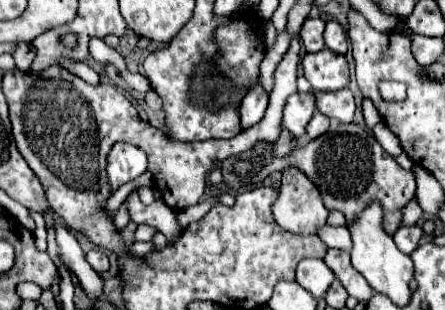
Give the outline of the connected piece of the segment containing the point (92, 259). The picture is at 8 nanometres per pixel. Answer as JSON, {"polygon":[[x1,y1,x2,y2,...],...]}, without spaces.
{"polygon":[[101,249,89,251,89,253,87,253,87,263,89,263,97,273,105,273,105,271,109,269,109,259,107,259,105,251,101,251]]}

